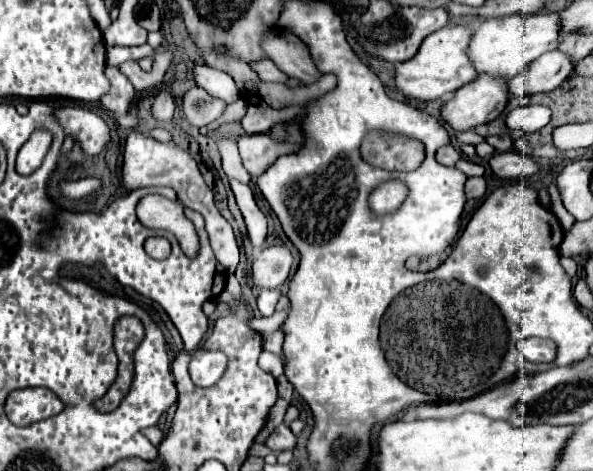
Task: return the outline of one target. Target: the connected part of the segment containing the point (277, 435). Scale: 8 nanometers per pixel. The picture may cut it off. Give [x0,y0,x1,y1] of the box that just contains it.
[265,425,297,453]

